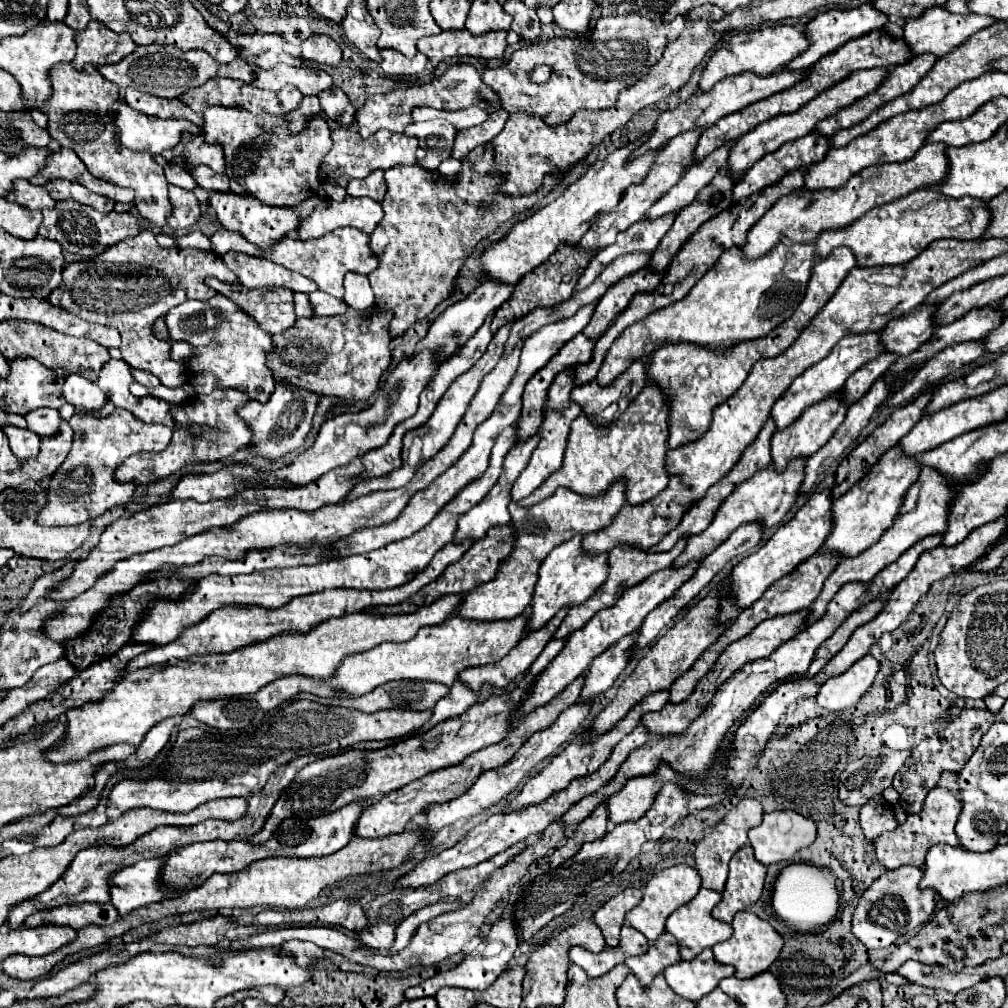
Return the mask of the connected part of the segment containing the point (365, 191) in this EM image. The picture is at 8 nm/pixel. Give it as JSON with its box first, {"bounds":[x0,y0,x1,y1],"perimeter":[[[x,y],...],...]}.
{"bounds":[346,170,386,202],"perimeter":[[[376,170],[376,172],[372,172],[372,176],[368,176],[364,180],[350,180],[346,186],[346,192],[350,196],[368,196],[368,198],[380,202],[386,194],[384,172]]]}

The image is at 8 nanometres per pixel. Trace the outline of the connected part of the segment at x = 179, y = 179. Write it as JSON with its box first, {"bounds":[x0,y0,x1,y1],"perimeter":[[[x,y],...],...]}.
{"bounds":[164,164,198,190],"perimeter":[[[166,164],[164,166],[164,174],[166,174],[166,180],[174,186],[182,186],[186,190],[194,190],[198,184],[192,180],[190,172],[184,170],[184,168],[176,168],[174,164]]]}

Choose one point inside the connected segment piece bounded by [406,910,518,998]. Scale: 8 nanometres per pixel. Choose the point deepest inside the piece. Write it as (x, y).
(478, 970)

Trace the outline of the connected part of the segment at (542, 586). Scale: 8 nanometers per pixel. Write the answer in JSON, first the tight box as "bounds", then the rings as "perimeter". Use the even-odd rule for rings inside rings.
{"bounds":[526,536,608,632],"perimeter":[[[574,536],[572,540],[556,546],[554,552],[546,556],[544,564],[540,564],[538,582],[532,598],[532,616],[526,624],[526,632],[540,630],[550,618],[556,616],[556,612],[560,612],[560,608],[572,608],[576,604],[584,604],[588,596],[592,596],[596,588],[600,588],[600,584],[606,580],[608,576],[606,554],[586,556],[580,548],[580,542],[582,536]]]}

